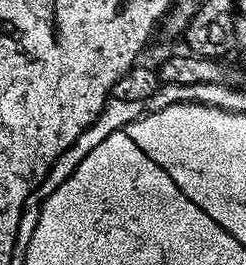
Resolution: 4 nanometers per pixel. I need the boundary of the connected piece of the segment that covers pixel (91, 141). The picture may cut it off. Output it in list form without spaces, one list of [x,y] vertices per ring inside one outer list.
[[[192,83],[191,86],[163,84],[148,99],[135,101],[110,97],[100,111],[100,115],[96,115],[96,123],[92,123],[92,127],[88,127],[83,131],[80,139],[76,139],[76,143],[72,143],[72,147],[68,147],[68,151],[64,151],[64,155],[60,155],[55,159],[48,171],[48,175],[42,181],[42,185],[36,187],[36,191],[32,191],[32,195],[28,195],[20,215],[20,227],[16,231],[16,241],[22,241],[22,246],[25,249],[28,247],[28,243],[32,239],[32,231],[36,231],[36,222],[40,219],[42,205],[48,199],[48,195],[52,195],[52,191],[56,191],[56,187],[60,187],[60,183],[64,183],[64,179],[68,179],[68,175],[72,175],[72,171],[76,171],[76,167],[80,167],[81,161],[88,156],[88,151],[94,150],[101,141],[108,139],[108,135],[121,133],[126,130],[128,123],[140,119],[145,113],[155,113],[169,105],[196,103],[197,105],[211,105],[221,109],[223,105],[226,105],[226,91],[229,86],[228,84],[217,85],[216,83]]]

